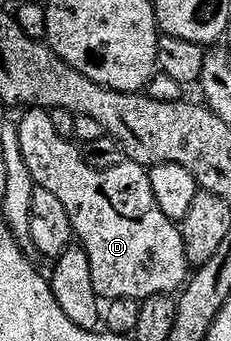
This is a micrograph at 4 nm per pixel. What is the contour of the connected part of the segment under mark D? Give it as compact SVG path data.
M28 109L21 115L18 128L22 157L35 186L60 196L71 230L89 255L93 287L99 298L143 301L152 295L179 292L190 278L184 238L180 227L156 200L149 172L131 161L104 170L92 167L80 160L81 148L68 135L60 135L47 110Z

